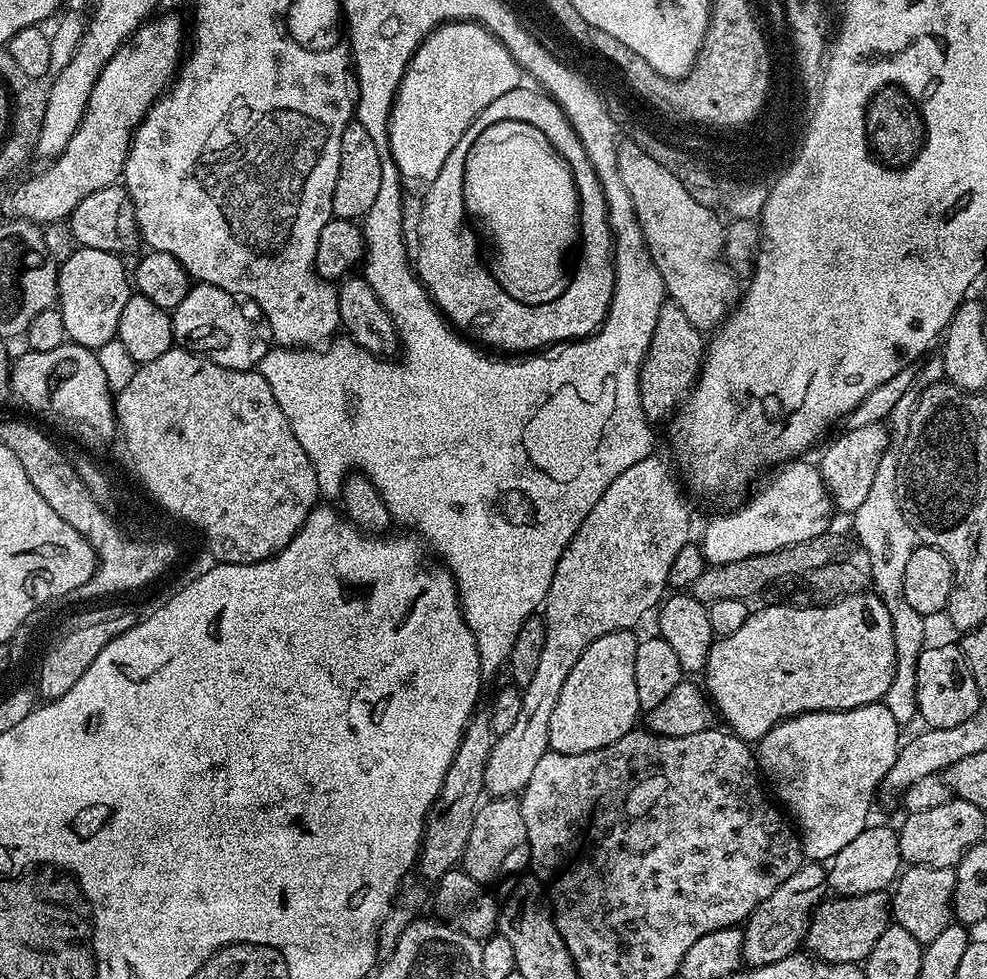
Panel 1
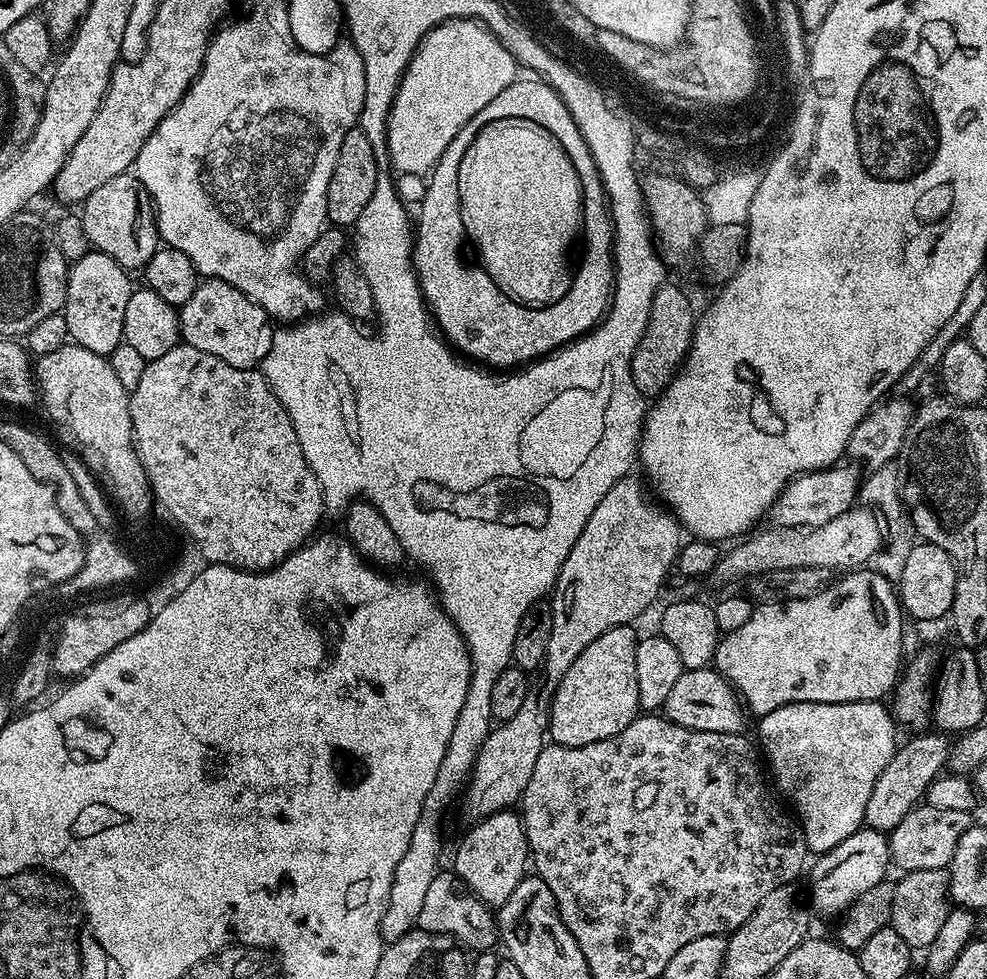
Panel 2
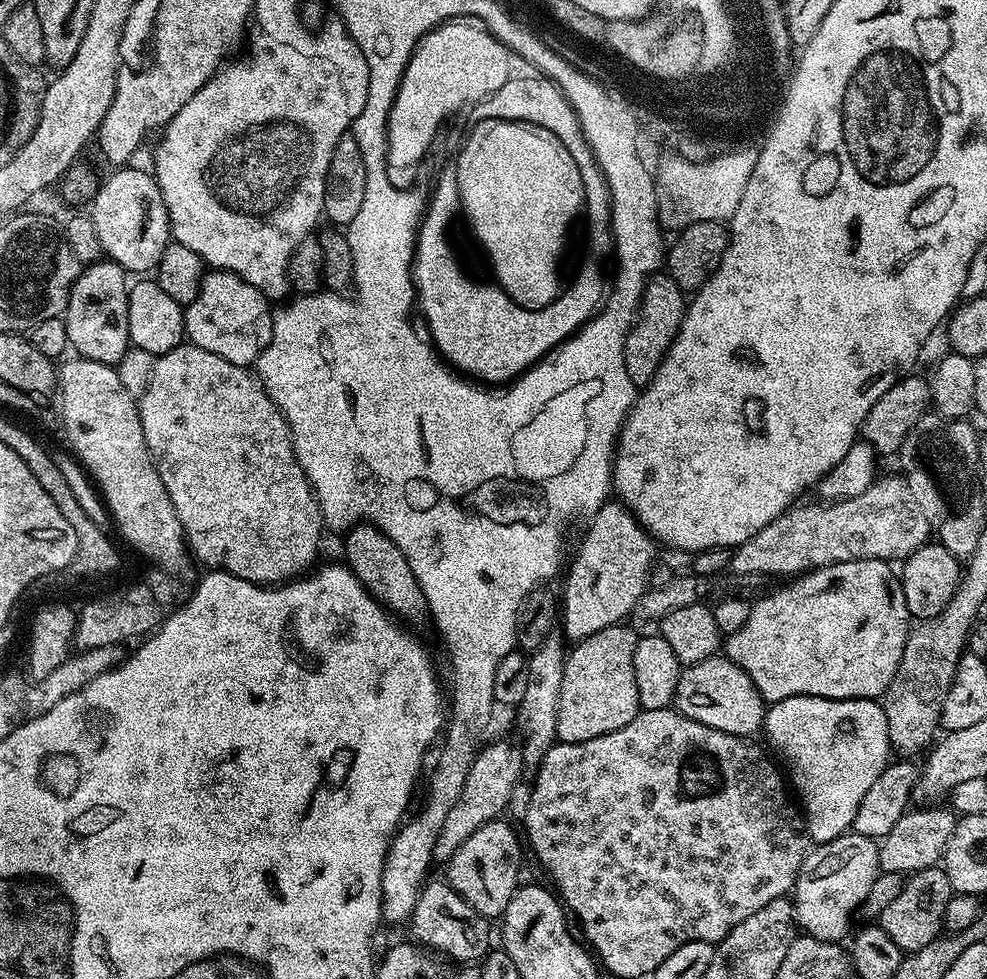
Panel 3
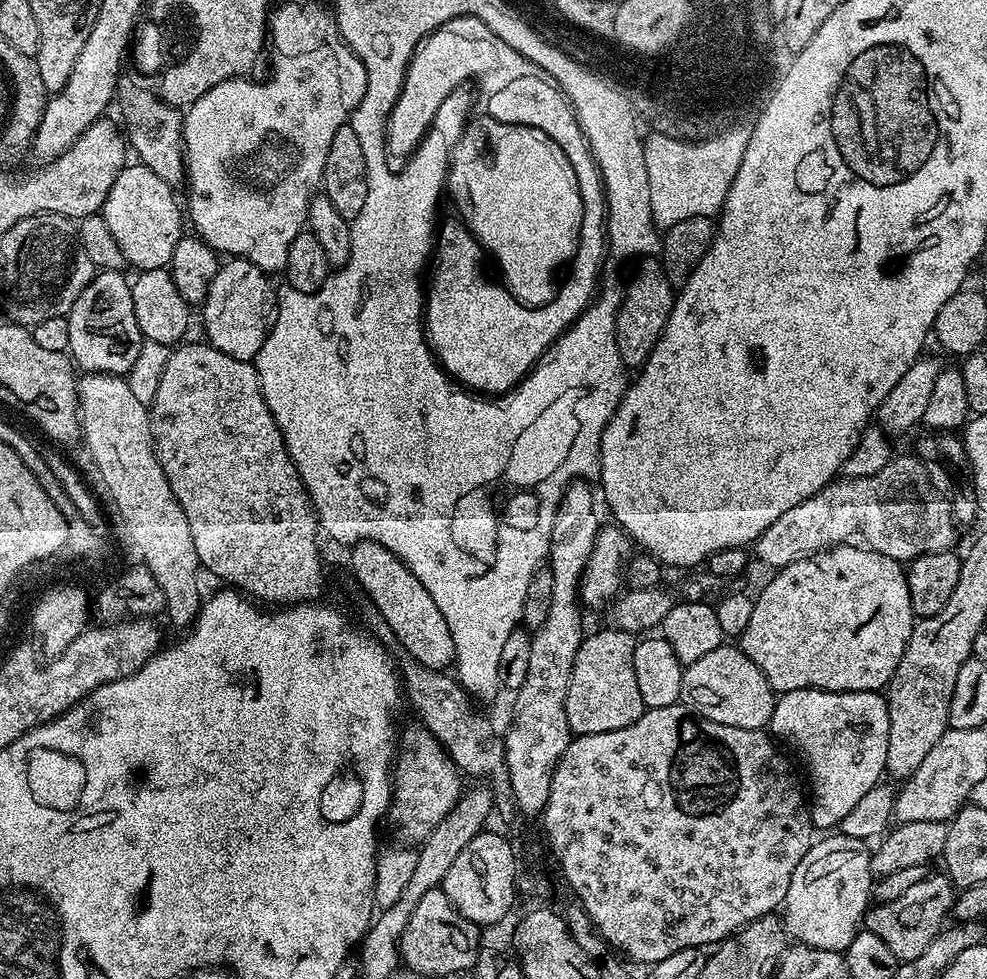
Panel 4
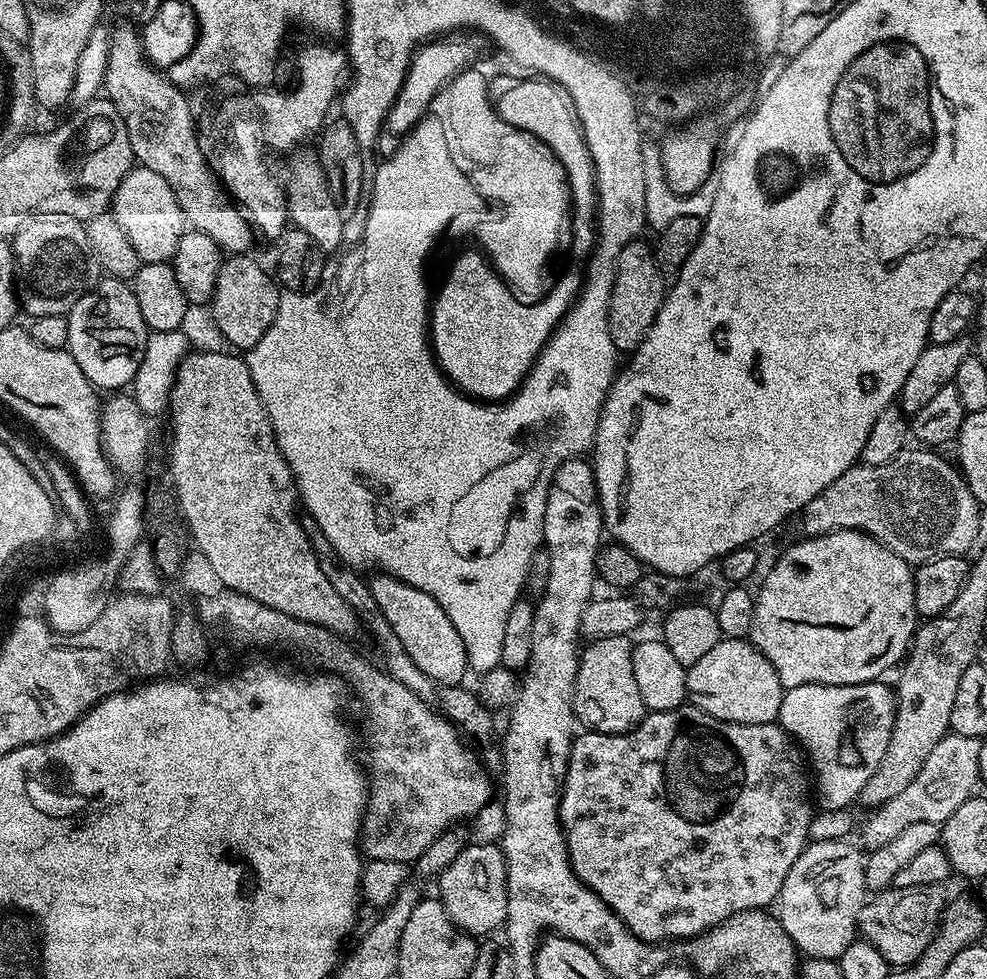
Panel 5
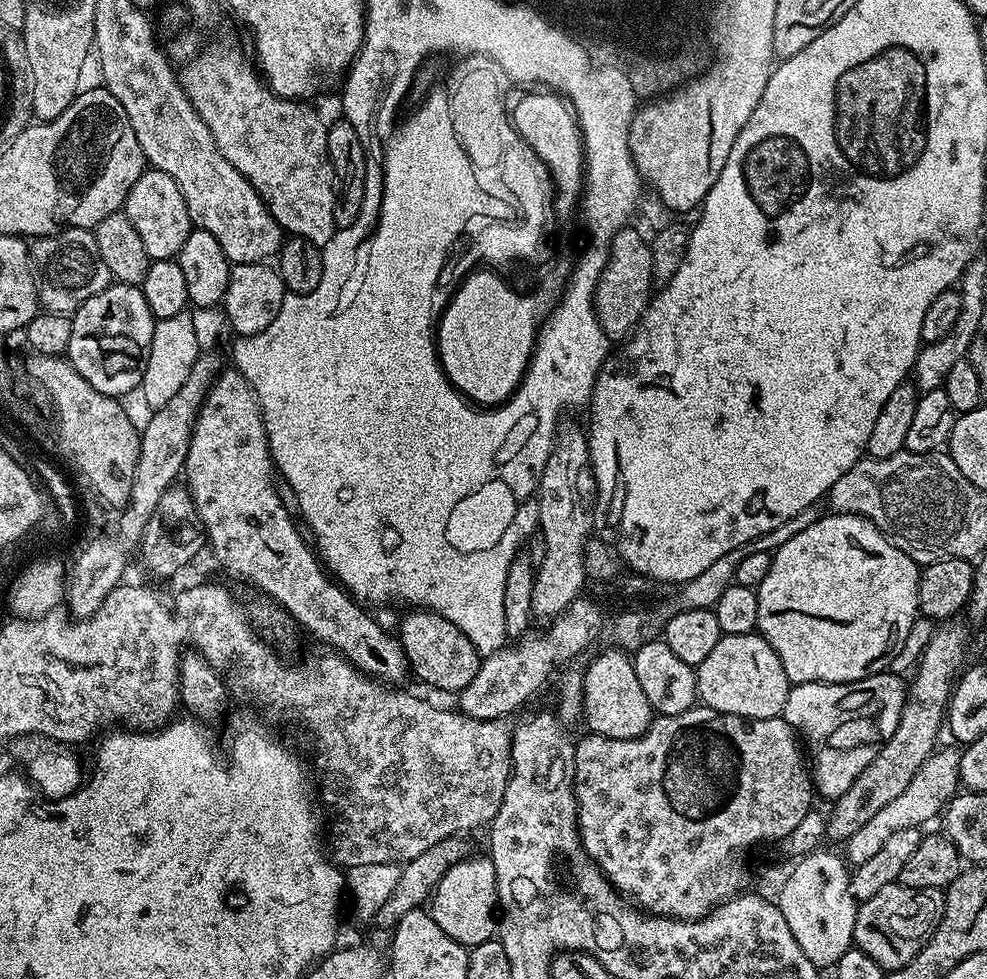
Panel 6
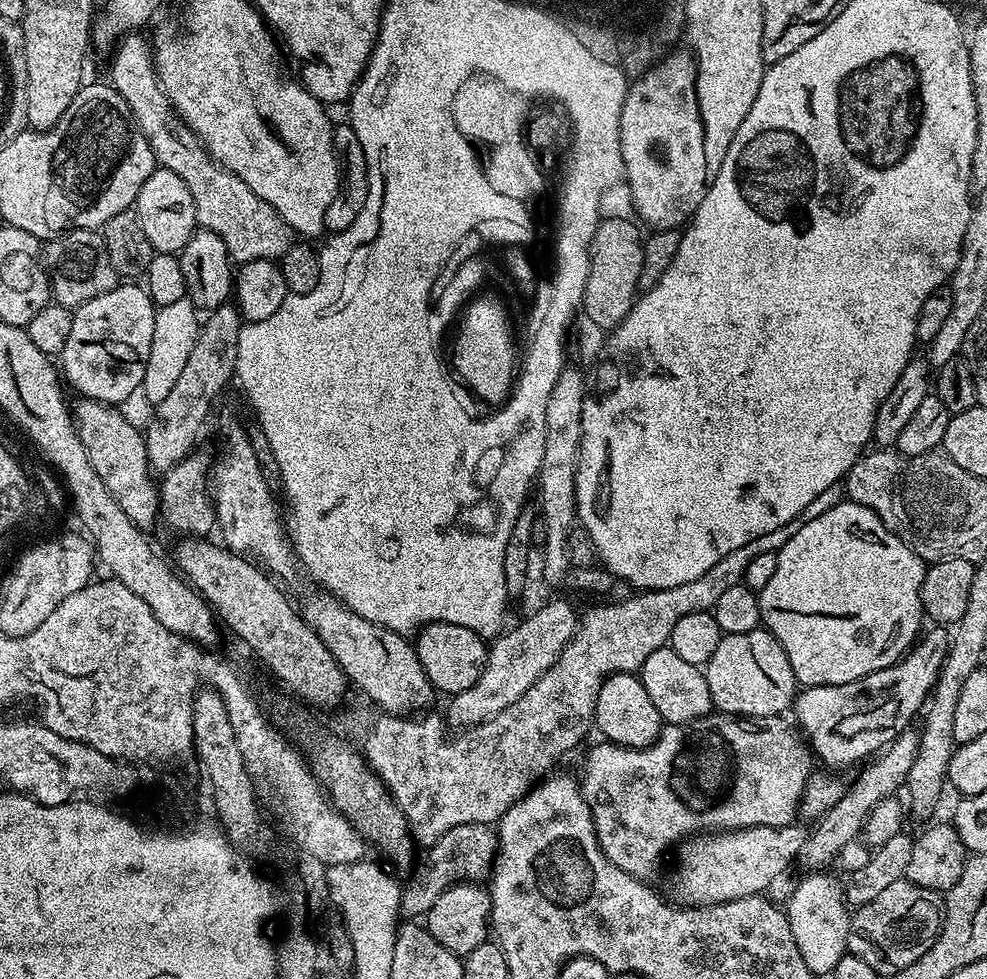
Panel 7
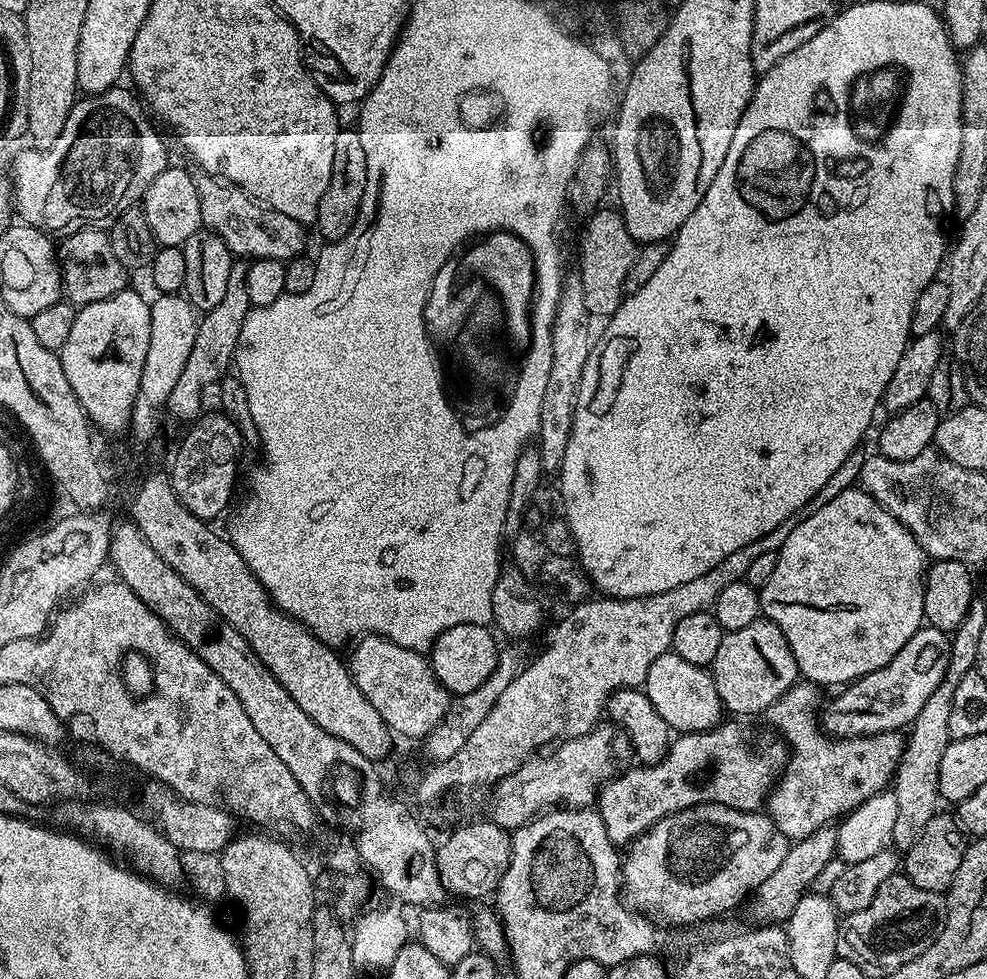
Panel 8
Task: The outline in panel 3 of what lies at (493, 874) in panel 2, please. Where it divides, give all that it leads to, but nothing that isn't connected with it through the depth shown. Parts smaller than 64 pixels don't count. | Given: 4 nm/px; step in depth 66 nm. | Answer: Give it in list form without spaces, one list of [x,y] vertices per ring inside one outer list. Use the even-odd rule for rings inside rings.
[[[504,818],[491,820],[486,822],[486,826],[482,826],[482,830],[474,830],[474,834],[470,834],[470,838],[466,838],[462,846],[458,846],[458,850],[446,864],[448,885],[485,918],[503,917],[506,906],[518,887],[516,871],[520,868],[520,840],[506,821]]]

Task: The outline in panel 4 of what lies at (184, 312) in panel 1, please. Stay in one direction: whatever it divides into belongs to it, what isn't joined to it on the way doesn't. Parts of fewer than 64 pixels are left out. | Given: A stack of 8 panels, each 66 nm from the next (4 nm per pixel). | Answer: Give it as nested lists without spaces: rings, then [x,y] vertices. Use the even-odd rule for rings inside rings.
[[[228,258],[221,263],[202,305],[207,343],[222,350],[222,354],[230,354],[230,358],[255,361],[276,320],[278,292],[268,280],[271,279],[248,260]]]

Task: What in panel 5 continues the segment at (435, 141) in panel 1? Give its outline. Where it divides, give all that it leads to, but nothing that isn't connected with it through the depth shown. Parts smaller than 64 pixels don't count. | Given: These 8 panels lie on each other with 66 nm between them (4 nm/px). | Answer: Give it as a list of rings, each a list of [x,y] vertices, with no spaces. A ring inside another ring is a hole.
[[[461,30],[459,32],[445,34],[439,38],[433,38],[416,49],[412,62],[408,65],[408,72],[404,76],[402,86],[394,98],[394,102],[386,109],[382,116],[382,127],[378,137],[378,152],[381,152],[381,157],[390,158],[393,156],[396,149],[400,147],[401,139],[407,136],[417,124],[421,123],[421,121],[429,115],[433,98],[435,98],[459,72],[466,67],[475,65],[477,61],[479,61],[476,59],[479,58],[480,51],[483,50],[484,44],[486,45],[486,40],[483,35],[477,34],[472,30]]]

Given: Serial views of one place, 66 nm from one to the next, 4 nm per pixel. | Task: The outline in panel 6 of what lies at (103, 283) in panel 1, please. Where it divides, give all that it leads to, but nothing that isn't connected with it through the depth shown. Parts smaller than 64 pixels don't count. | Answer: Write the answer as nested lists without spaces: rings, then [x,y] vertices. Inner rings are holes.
[[[111,283],[106,290],[94,294],[82,306],[71,313],[72,329],[70,330],[70,346],[66,359],[72,363],[74,370],[107,396],[124,398],[127,392],[136,392],[144,380],[146,362],[150,354],[150,342],[154,338],[154,326],[157,319],[153,316],[150,306],[146,306],[143,287],[135,284]]]

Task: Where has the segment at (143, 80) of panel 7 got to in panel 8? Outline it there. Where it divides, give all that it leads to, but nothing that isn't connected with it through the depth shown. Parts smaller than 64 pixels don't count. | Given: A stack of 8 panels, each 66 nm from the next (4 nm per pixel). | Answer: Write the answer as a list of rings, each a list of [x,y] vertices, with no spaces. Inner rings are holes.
[[[200,174],[196,176],[196,189],[202,206],[203,227],[218,234],[218,238],[222,238],[222,242],[226,242],[226,246],[232,251],[233,257],[252,260],[274,258],[287,262],[309,251],[309,229],[305,225],[294,222],[294,218],[286,218],[286,214],[269,208],[267,204],[260,203],[236,185],[215,176]]]

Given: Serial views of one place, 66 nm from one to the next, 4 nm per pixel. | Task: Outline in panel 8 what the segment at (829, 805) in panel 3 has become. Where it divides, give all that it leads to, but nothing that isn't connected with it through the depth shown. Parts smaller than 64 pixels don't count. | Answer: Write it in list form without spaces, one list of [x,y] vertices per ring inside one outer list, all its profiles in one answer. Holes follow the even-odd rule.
[[[927,626],[920,627],[914,634],[914,638],[910,638],[910,642],[906,642],[906,646],[902,646],[902,650],[898,650],[898,654],[894,654],[894,658],[886,662],[886,666],[852,681],[843,690],[837,691],[840,693],[829,704],[827,701],[822,712],[823,731],[833,738],[847,738],[849,736],[873,736],[879,732],[907,729],[915,720],[918,710],[926,706],[926,698],[930,698],[930,694],[938,690],[938,682],[942,682],[946,674],[949,643],[949,637],[942,630]]]

